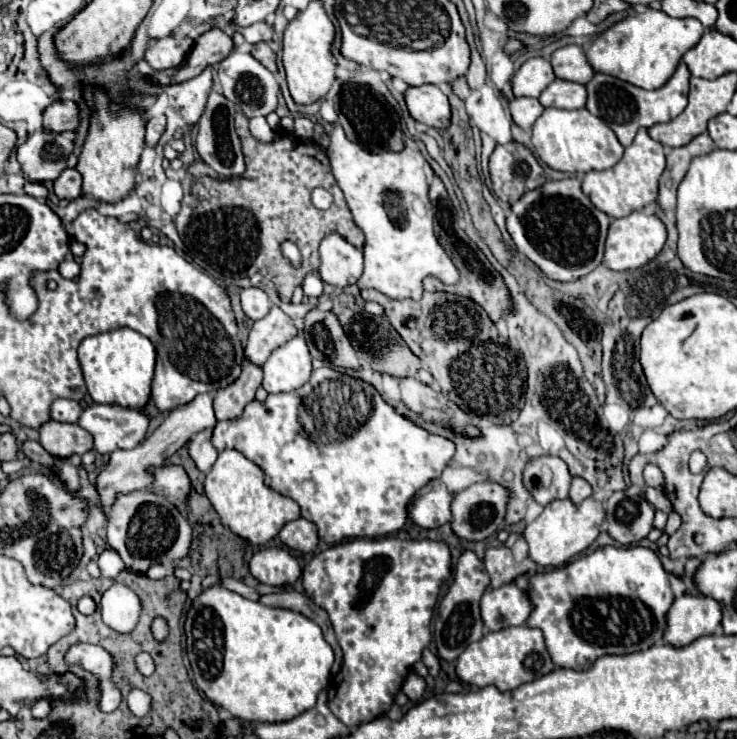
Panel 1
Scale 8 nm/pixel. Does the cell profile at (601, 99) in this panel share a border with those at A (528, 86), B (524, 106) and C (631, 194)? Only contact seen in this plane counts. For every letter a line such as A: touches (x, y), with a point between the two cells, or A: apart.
A: apart
B: apart
C: touches (635, 135)

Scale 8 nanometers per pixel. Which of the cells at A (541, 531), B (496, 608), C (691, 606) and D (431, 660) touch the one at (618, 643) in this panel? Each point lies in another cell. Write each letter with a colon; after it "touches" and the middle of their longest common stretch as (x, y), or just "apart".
A: touches (564, 564)
B: touches (529, 598)
C: touches (666, 620)
D: apart

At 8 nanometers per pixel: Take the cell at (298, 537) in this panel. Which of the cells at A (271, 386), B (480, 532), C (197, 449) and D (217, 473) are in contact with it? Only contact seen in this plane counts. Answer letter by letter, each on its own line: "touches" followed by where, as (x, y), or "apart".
A: apart
B: apart
C: apart
D: touches (285, 524)

